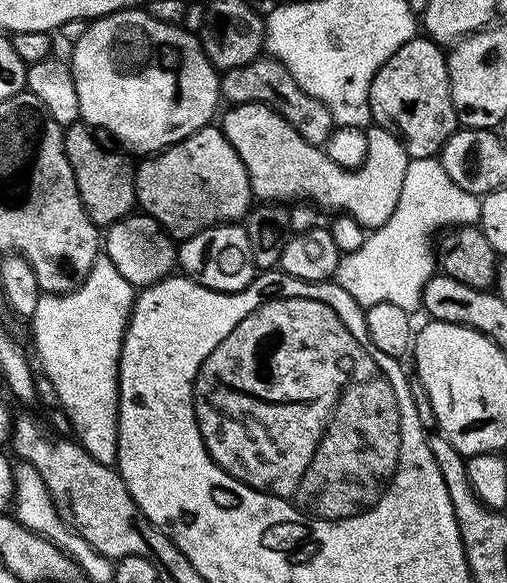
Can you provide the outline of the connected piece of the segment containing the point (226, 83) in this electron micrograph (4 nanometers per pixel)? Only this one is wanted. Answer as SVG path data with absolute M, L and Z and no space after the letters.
M274 59L250 61L247 65L226 70L219 78L219 91L222 100L231 105L261 103L276 109L295 128L297 136L310 145L322 147L337 127L329 107L325 107L321 99L313 99L313 95L301 91L297 79L293 79L287 68Z

